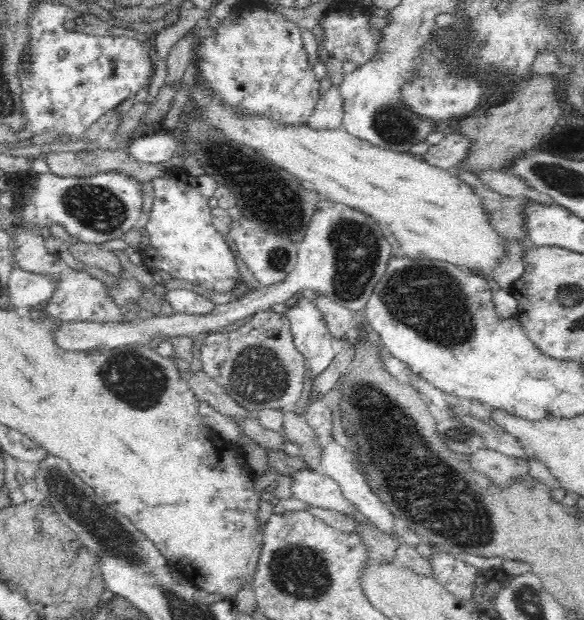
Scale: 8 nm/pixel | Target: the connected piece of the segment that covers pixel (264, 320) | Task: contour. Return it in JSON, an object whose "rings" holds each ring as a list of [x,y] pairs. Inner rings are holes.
{"rings":[[[271,310],[255,313],[251,319],[237,330],[227,332],[212,332],[203,340],[200,347],[202,371],[213,381],[225,388],[225,391],[246,407],[249,412],[258,413],[263,409],[291,410],[296,406],[303,391],[305,391],[304,355],[297,350],[290,330],[290,321],[285,313],[275,313]]]}

